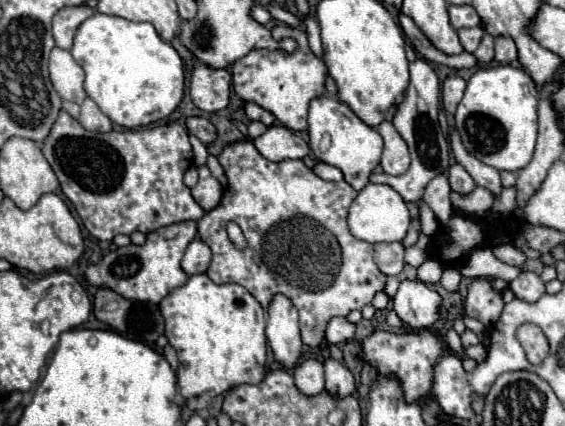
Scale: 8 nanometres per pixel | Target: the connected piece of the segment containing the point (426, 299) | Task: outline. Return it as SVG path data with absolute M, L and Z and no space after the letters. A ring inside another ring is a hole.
M404 280L394 296L394 310L410 328L428 328L438 320L440 294L420 280Z

